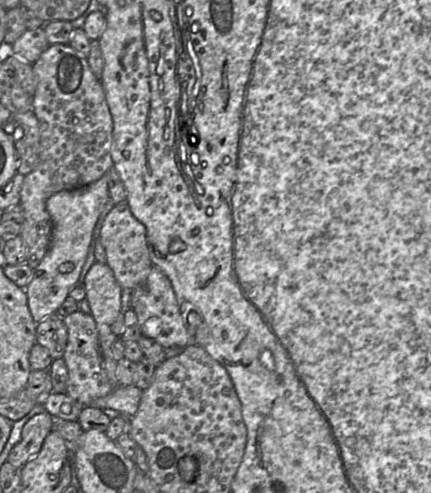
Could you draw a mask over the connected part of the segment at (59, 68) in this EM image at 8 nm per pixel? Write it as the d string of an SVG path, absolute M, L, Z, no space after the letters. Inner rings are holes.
M68 43L48 44L32 68L36 80L32 108L40 126L39 157L36 167L24 176L19 204L24 211L20 236L27 246L26 263L34 270L52 241L47 199L63 190L87 186L113 167L113 119L101 80L94 75L87 57Z

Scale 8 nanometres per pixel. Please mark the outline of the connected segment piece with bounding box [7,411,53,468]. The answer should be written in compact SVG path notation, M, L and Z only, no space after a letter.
M48 412L36 414L23 426L19 442L11 449L7 461L17 468L34 457L42 448L46 436L52 431L53 416Z

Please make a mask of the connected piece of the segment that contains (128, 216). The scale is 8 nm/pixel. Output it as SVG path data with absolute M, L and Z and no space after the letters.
M127 201L115 203L101 227L100 241L106 252L106 264L122 289L133 290L144 283L153 268L149 255L145 226L130 211Z

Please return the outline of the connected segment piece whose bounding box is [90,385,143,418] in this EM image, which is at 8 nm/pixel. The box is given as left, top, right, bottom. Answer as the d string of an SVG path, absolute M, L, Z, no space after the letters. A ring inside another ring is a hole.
M136 385L117 386L108 395L95 399L90 405L99 409L110 408L118 411L120 416L131 418L138 410L142 391Z

